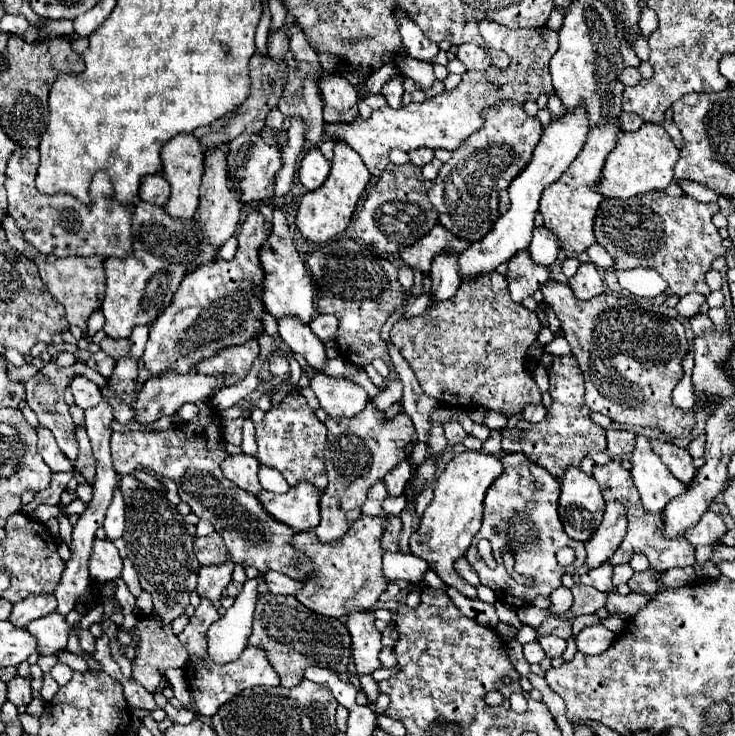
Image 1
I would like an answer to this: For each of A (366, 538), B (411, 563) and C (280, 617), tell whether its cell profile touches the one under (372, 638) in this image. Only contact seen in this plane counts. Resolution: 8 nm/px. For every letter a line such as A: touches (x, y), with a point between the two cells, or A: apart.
A: touches (357, 611)
B: apart
C: touches (349, 636)

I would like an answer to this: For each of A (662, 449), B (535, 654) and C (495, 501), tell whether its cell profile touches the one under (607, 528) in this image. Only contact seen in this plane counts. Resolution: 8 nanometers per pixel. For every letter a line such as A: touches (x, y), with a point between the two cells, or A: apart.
A: apart
B: apart
C: touches (584, 552)

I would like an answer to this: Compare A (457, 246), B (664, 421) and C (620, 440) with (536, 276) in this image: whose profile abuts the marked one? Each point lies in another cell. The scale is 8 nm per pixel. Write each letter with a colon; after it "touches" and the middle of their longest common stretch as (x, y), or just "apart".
A: apart
B: touches (543, 283)
C: apart

